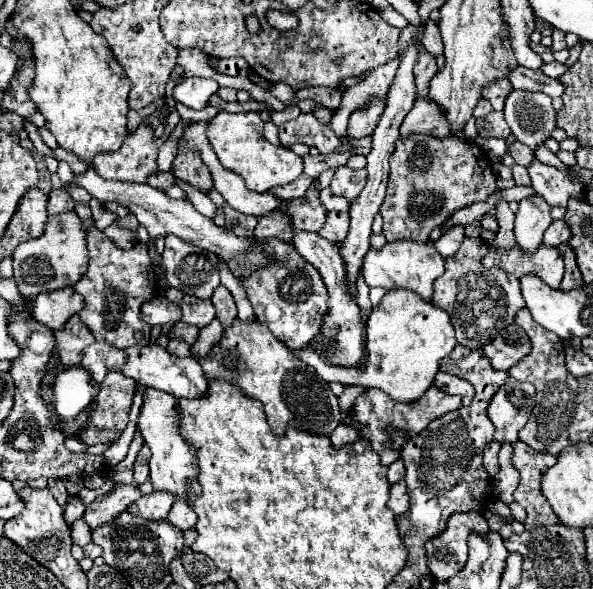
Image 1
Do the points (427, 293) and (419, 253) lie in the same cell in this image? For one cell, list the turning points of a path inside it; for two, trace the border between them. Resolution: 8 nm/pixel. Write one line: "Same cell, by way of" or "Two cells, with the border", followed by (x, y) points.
Same cell, by way of (424, 282), (416, 264)

